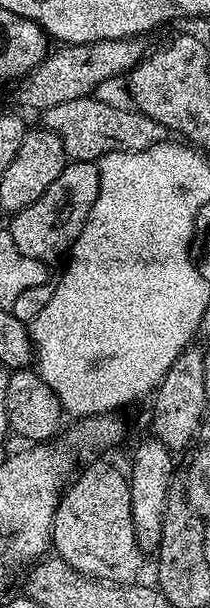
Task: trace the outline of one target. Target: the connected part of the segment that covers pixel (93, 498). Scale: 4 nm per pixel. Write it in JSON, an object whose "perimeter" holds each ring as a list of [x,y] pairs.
{"perimeter":[[[89,464],[83,468],[80,469],[76,479],[66,487],[55,510],[52,551],[84,576],[93,576],[96,580],[108,580],[110,584],[134,583],[140,577],[137,575],[141,572],[143,553],[135,538],[128,475],[122,469],[121,473],[119,469],[112,468],[109,464]]]}

